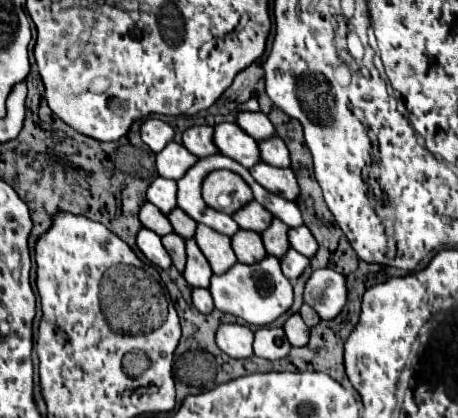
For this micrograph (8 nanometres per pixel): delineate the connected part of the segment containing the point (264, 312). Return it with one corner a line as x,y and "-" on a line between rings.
264,257
258,263
244,265
236,263
222,275
212,275
208,291
212,293
214,307
222,313
232,313
250,325
270,325
292,305
292,285
278,269
276,257

